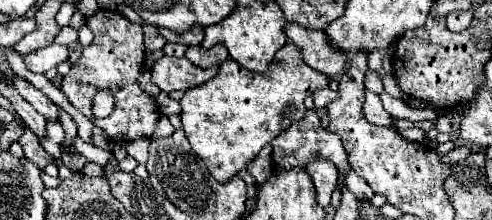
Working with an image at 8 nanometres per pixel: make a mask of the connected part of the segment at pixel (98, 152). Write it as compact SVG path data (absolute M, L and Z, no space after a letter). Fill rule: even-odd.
M79 137L73 139L73 145L75 145L75 149L79 149L79 153L83 153L87 157L87 161L97 163L101 166L105 166L109 159L113 157L112 152L99 149L99 147L93 147L93 145L87 145Z

